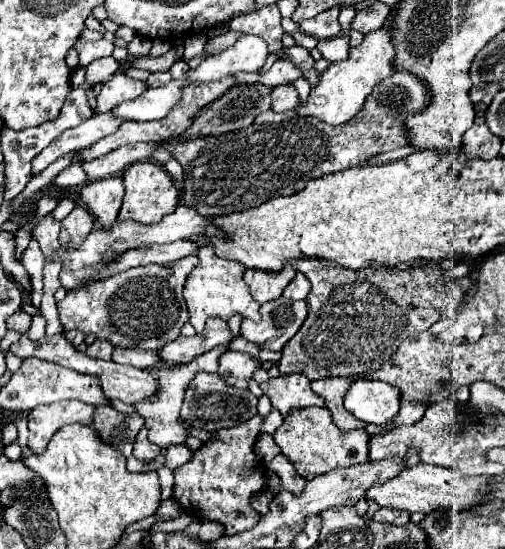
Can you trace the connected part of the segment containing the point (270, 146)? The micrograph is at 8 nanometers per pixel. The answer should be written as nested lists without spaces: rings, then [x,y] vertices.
[[[395,72],[387,80],[379,82],[371,96],[365,100],[363,110],[351,118],[349,122],[341,126],[331,126],[321,120],[315,120],[311,116],[305,118],[293,118],[283,120],[281,124],[273,126],[259,126],[251,124],[249,128],[229,132],[223,136],[209,136],[209,138],[197,138],[183,144],[177,144],[171,148],[171,154],[179,160],[185,172],[185,194],[181,196],[179,204],[187,204],[195,208],[203,216],[223,216],[233,212],[243,212],[255,206],[261,206],[263,202],[269,202],[277,196],[289,196],[305,188],[307,178],[319,178],[325,174],[341,172],[345,168],[357,166],[377,154],[397,150],[409,144],[405,120],[407,116],[415,112],[423,112],[423,108],[431,104],[431,92],[427,88],[427,82],[415,76],[413,72]]]

